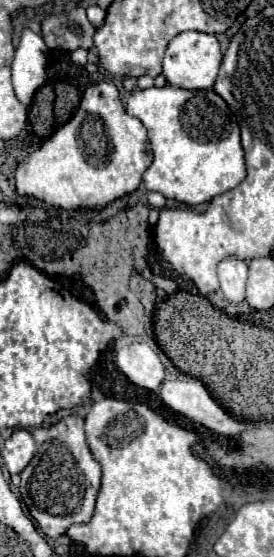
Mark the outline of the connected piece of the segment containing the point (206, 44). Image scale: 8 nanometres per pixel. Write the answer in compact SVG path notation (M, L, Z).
M182 32L166 48L164 62L162 62L162 74L170 86L184 88L184 90L206 90L214 86L220 62L222 62L222 50L214 34Z

